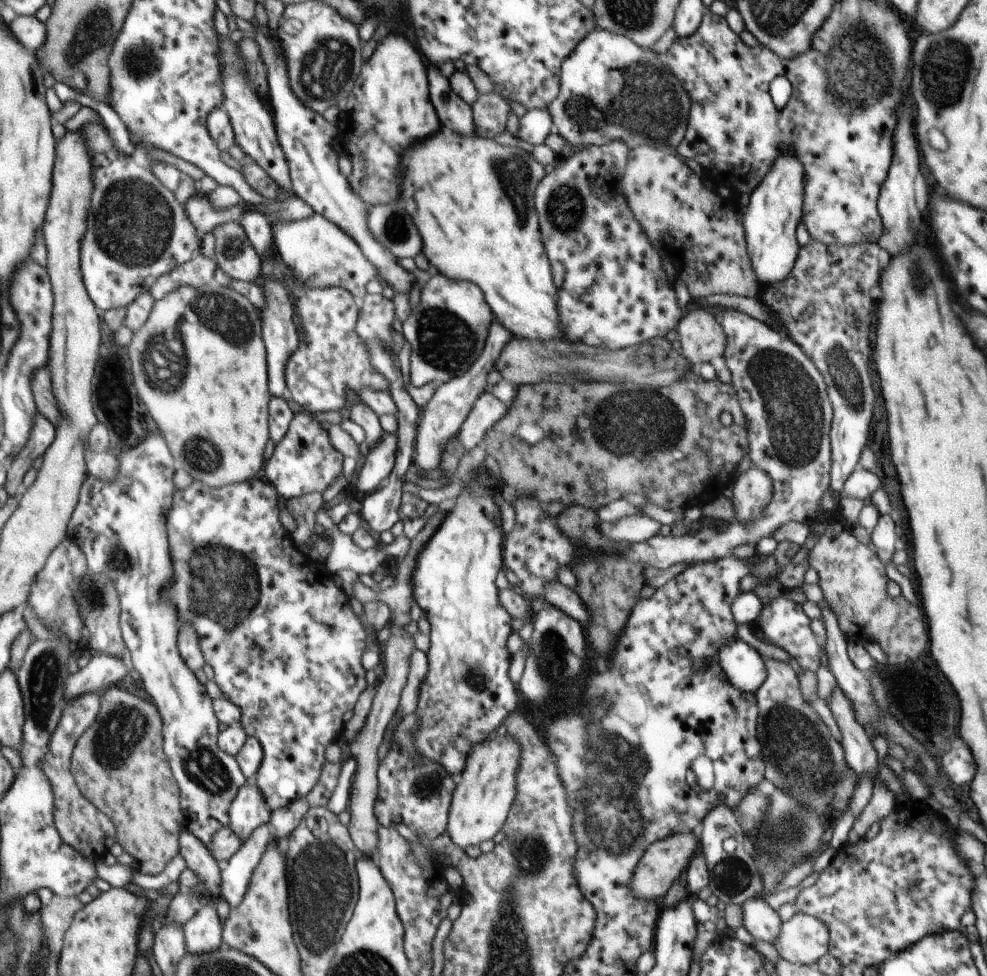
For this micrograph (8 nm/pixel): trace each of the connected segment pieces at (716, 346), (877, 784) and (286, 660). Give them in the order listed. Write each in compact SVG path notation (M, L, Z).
M699 308L678 322L676 332L681 355L691 368L697 369L711 358L724 356L726 335L713 314Z
M875 777L872 781L872 795L868 803L857 815L848 831L847 844L857 844L864 838L865 831L873 822L887 816L895 809L895 796L879 779Z
M256 476L242 483L226 486L225 488L213 488L203 486L201 482L195 482L187 490L177 490L174 496L174 506L167 519L168 531L170 532L170 548L175 548L175 572L179 572L179 580L175 580L175 588L164 591L167 600L171 598L175 604L179 604L180 628L185 623L193 623L202 636L202 649L206 656L206 662L215 672L215 682L229 700L242 708L241 725L250 737L257 737L264 748L264 759L256 774L256 782L262 788L267 799L267 804L274 810L289 807L298 798L307 796L321 778L323 767L328 761L326 758L327 747L343 734L345 712L353 710L359 702L359 695L365 688L365 672L361 666L361 656L365 652L365 632L359 624L358 614L353 612L349 604L349 598L342 588L339 588L333 580L335 575L325 562L313 560L295 544L292 534L283 528L281 524L281 510L279 502L281 496L273 484L263 482Z

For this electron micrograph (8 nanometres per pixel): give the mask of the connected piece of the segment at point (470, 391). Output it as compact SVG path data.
M495 320L491 324L491 340L486 339L487 352L479 357L479 364L473 364L471 368L462 375L449 379L435 389L429 402L421 408L421 415L416 423L416 437L414 438L414 455L412 463L419 469L419 475L424 474L427 470L443 468L443 452L445 451L446 442L457 432L461 422L467 418L471 412L475 401L485 392L489 391L487 375L493 369L495 360L499 358L499 350L507 344L511 334Z

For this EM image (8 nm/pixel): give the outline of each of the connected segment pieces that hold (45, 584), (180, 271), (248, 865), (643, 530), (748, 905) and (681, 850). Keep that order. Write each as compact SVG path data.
M70 539L63 540L53 554L49 556L45 568L39 572L37 582L31 586L29 606L35 608L37 616L45 628L61 628L65 638L71 638L75 644L81 640L81 630L86 627L77 603L77 592L81 590L82 580L88 574L87 556L82 549Z
M197 253L190 261L163 275L151 287L150 292L158 301L183 285L194 286L195 288L209 285L214 282L213 278L215 278L217 268L220 266L216 260Z
M270 824L259 827L223 865L222 896L231 908L239 908L247 896L250 884L264 852L274 840Z
M645 515L622 517L613 522L600 522L600 531L614 541L645 542L659 532L660 522Z
M762 896L751 897L740 904L741 924L754 940L764 940L772 944L781 926L779 916Z
M681 832L669 835L650 844L643 853L639 864L634 868L634 875L630 882L632 893L639 898L661 900L662 896L682 877L691 858L699 851L699 838L696 832Z

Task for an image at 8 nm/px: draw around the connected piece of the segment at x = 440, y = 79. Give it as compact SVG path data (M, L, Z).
M433 61L427 63L427 82L431 104L438 112L439 120L443 120L443 126L453 132L461 132L463 136L480 136L470 106L451 90L448 78L443 77Z

